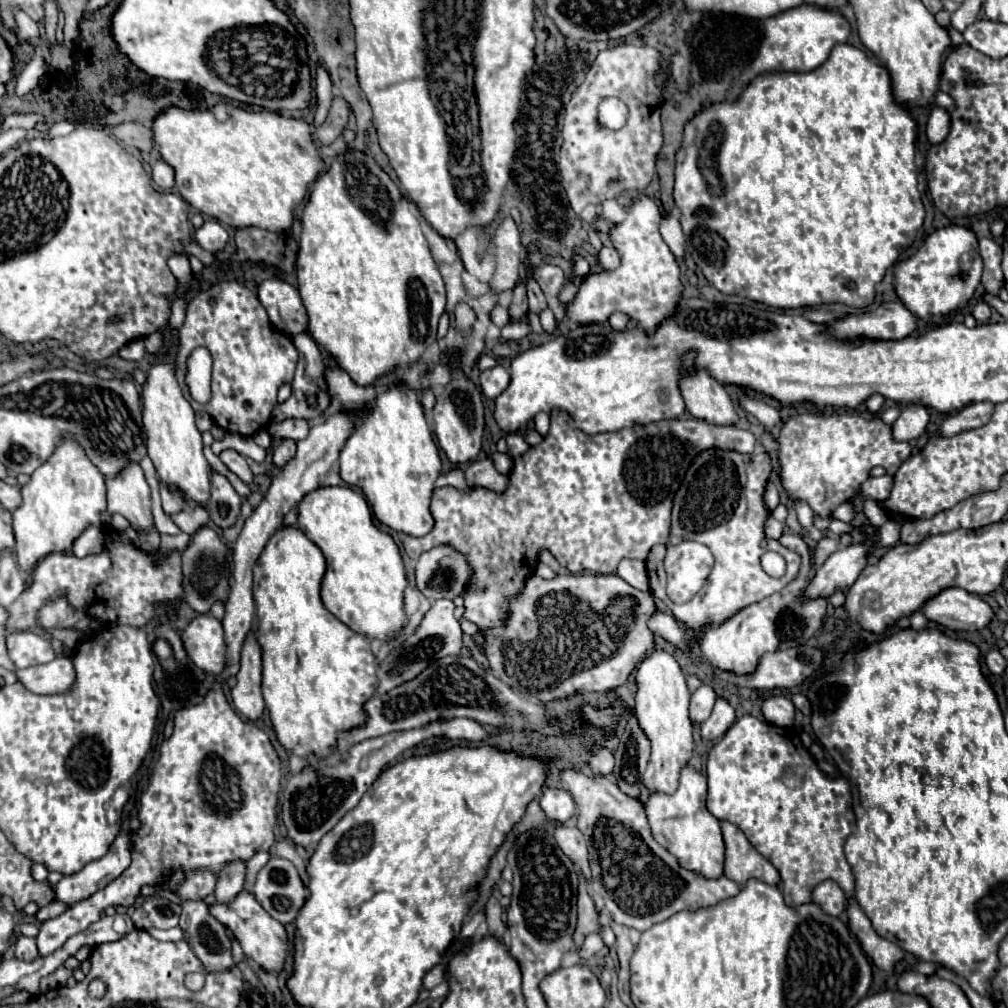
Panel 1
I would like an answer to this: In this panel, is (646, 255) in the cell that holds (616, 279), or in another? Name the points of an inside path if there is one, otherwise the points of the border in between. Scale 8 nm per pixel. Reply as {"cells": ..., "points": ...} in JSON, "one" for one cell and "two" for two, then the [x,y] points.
{"cells":"one","points":[[616,282],[640,273]]}

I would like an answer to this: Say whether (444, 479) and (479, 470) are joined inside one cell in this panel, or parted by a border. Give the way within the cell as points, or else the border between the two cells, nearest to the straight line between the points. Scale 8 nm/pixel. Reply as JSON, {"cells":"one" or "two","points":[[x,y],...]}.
{"cells":"two","points":[[462,466],[462,469],[464,470],[466,476],[468,487]]}

